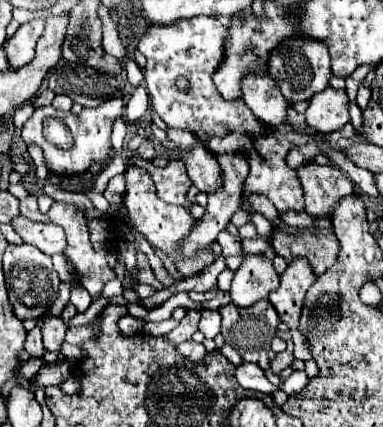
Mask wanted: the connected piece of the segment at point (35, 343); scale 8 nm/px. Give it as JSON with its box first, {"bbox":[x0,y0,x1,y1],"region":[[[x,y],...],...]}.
{"bbox":[25,328,45,358],"region":[[[33,328],[33,330],[29,332],[29,336],[31,336],[31,348],[25,348],[25,350],[29,352],[31,358],[39,358],[41,354],[45,354],[43,342],[41,342],[41,330],[39,330],[39,328]]]}

